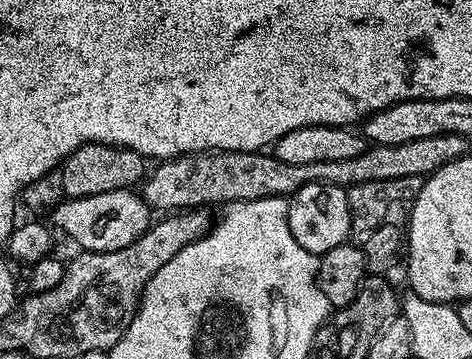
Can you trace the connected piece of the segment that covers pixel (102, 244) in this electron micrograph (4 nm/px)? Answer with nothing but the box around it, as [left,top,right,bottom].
[50,189,154,253]

